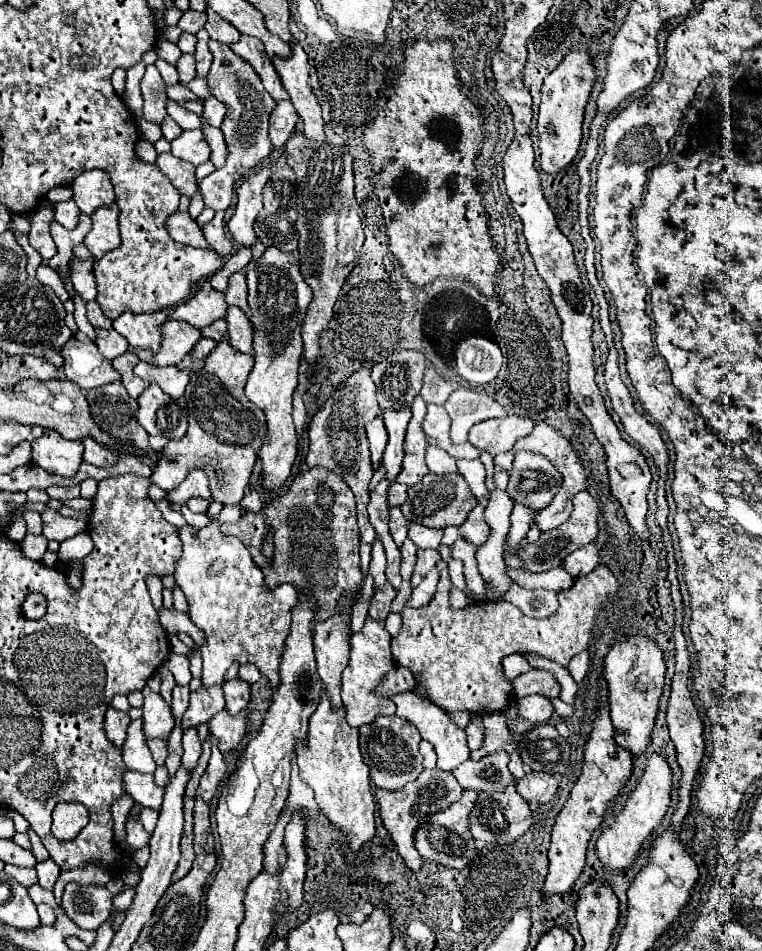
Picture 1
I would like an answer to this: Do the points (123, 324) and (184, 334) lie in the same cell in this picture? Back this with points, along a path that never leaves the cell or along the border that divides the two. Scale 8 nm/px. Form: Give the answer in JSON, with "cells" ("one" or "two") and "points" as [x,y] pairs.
{"cells":"two","points":[[130,345],[135,348],[159,349],[162,338],[159,326],[167,321]]}

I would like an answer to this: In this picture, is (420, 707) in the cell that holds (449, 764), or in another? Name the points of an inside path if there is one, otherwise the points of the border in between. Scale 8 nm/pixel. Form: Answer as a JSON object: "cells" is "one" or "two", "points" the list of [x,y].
{"cells":"one","points":[[441,734]]}

